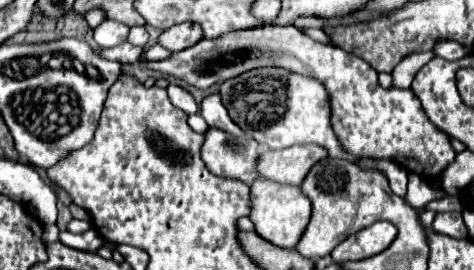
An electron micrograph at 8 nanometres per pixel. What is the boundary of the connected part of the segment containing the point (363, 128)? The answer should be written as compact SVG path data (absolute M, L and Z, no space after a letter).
M262 26L228 32L214 40L204 38L192 48L174 52L166 60L148 64L148 68L154 72L174 76L196 88L210 88L212 84L222 84L234 76L240 76L242 72L262 66L282 66L292 72L318 78L330 94L334 132L342 146L352 154L392 160L426 180L440 176L440 172L444 172L444 168L456 156L448 134L428 120L412 90L384 90L378 84L376 70L372 70L368 62L342 50L340 46L314 42L294 26Z

